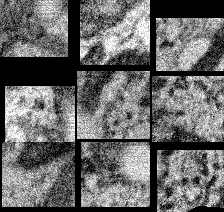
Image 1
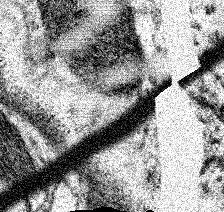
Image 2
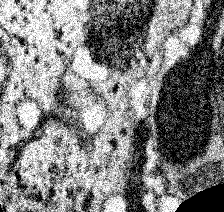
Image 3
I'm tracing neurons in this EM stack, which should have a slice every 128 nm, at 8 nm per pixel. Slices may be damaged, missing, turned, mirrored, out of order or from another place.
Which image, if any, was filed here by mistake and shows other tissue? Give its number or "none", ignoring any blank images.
none

